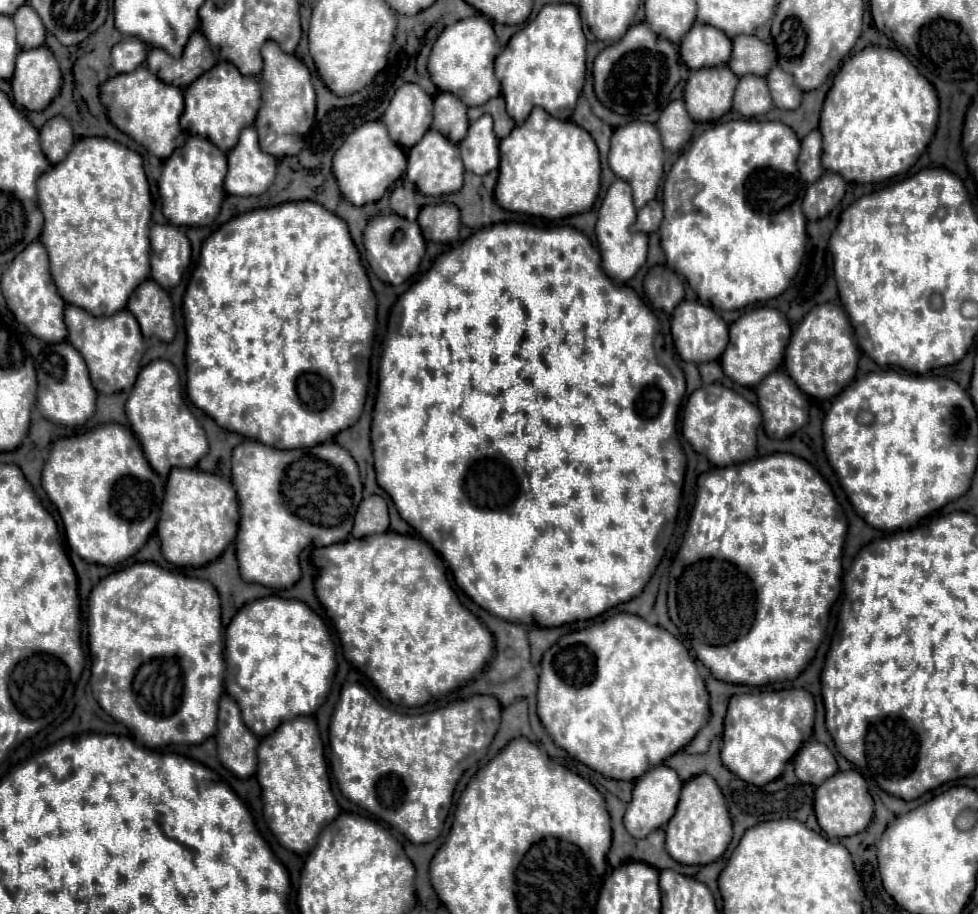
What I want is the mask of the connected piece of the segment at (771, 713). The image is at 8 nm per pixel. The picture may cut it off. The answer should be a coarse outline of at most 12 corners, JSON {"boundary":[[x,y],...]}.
{"boundary":[[804,688],[736,694],[722,762],[744,782],[776,780],[812,736]]}

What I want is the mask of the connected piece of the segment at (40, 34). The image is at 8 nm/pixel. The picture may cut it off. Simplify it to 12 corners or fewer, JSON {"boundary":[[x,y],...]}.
{"boundary":[[24,4],[12,16],[18,46],[38,48],[46,28],[32,6]]}

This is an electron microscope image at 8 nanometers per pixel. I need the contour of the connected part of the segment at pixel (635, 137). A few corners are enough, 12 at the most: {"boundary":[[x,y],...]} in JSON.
{"boundary":[[656,124],[612,134],[608,164],[636,210],[656,196],[664,148]]}

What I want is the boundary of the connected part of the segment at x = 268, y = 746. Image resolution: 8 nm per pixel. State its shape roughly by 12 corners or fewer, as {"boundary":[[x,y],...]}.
{"boundary":[[316,720],[260,740],[264,818],[308,854],[338,816]]}

